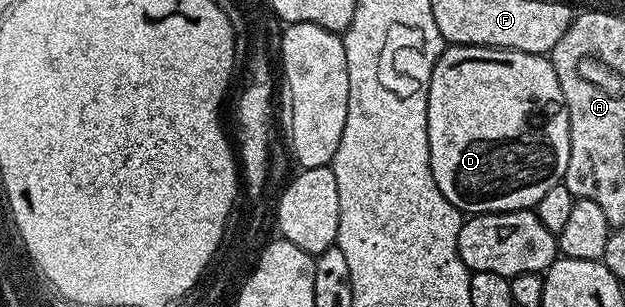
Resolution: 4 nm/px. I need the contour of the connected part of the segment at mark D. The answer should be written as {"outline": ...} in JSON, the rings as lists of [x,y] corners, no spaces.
{"outline":[[[448,46],[439,54],[439,60],[435,62],[433,69],[433,77],[429,81],[427,136],[431,168],[437,181],[437,189],[441,189],[441,193],[458,211],[463,212],[464,216],[489,215],[496,211],[526,211],[534,208],[549,189],[563,182],[563,174],[569,165],[569,113],[550,58],[547,55],[509,51],[506,47]]]}

